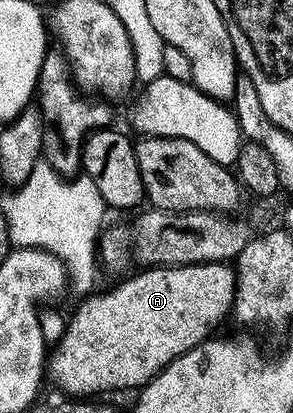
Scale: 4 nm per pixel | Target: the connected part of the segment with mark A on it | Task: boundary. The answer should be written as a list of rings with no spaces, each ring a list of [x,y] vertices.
[[[227,262],[191,263],[185,267],[150,267],[121,281],[117,287],[92,295],[65,322],[56,348],[46,359],[46,375],[68,397],[96,397],[99,391],[119,387],[143,388],[182,353],[194,349],[213,334],[212,331],[232,310],[236,296],[236,272]]]

